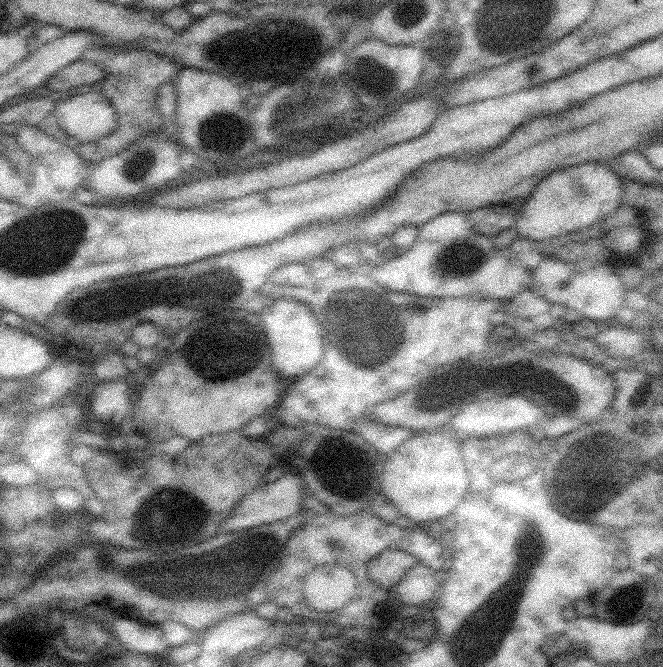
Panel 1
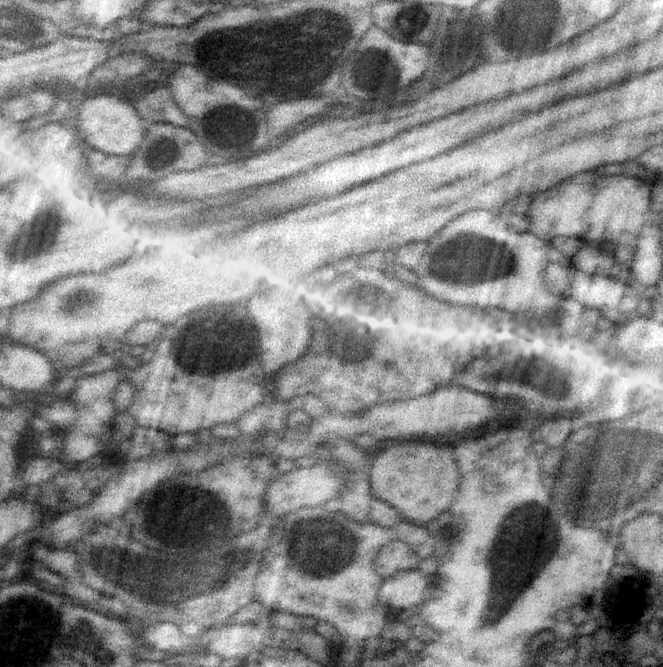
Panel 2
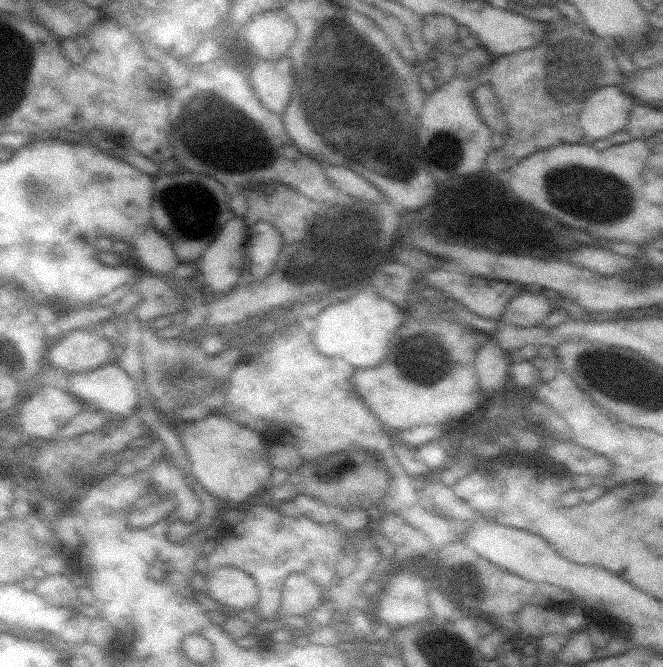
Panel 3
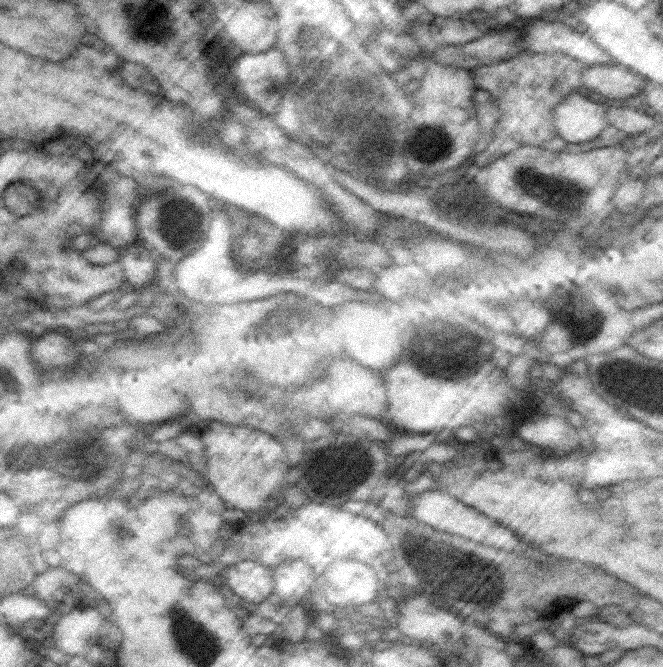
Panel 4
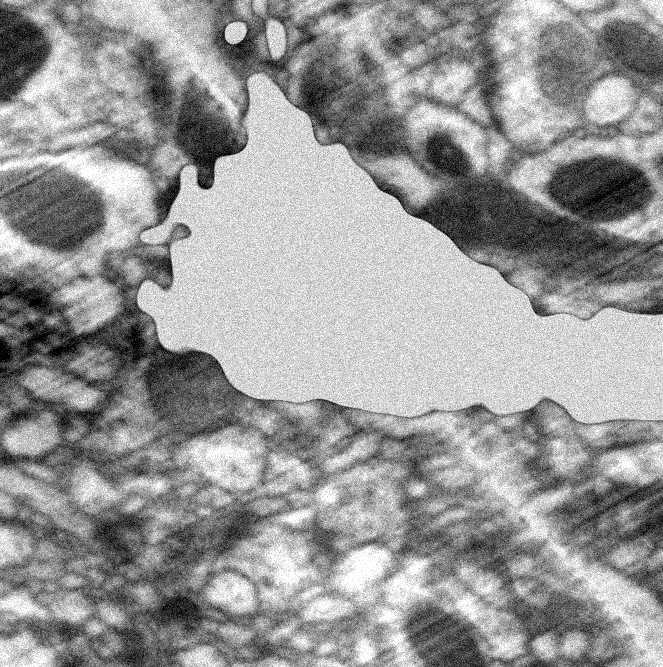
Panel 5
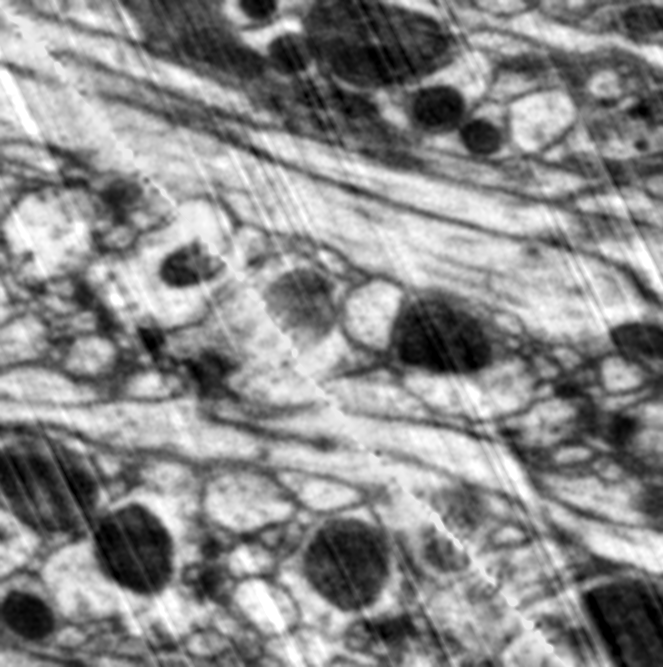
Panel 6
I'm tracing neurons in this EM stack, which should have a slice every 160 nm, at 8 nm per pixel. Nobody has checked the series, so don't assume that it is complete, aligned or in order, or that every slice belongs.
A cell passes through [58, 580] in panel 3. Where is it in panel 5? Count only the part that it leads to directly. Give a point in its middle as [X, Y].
[75, 607]

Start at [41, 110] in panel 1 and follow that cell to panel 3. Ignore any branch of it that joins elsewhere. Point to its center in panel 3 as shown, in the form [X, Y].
[646, 122]

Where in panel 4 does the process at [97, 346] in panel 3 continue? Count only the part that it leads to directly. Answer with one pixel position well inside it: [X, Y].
[54, 350]

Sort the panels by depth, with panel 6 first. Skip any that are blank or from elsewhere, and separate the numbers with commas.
6, 2, 1, 4, 3, 5

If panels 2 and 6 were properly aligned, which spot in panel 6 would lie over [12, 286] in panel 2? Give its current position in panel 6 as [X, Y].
[636, 281]

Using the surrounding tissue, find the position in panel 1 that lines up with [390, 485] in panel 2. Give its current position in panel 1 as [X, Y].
[397, 488]

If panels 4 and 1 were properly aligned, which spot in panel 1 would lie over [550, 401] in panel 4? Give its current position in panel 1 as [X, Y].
[122, 404]

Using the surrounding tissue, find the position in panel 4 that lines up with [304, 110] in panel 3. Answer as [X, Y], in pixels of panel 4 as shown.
[294, 113]

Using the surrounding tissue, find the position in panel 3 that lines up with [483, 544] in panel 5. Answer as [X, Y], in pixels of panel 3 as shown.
[478, 538]

